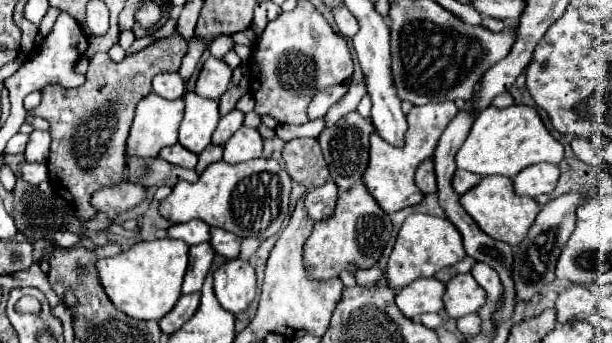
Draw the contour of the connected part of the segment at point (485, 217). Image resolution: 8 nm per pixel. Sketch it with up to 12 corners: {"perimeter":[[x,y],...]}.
{"perimeter":[[490,175],[460,197],[484,233],[518,245],[538,203]]}

